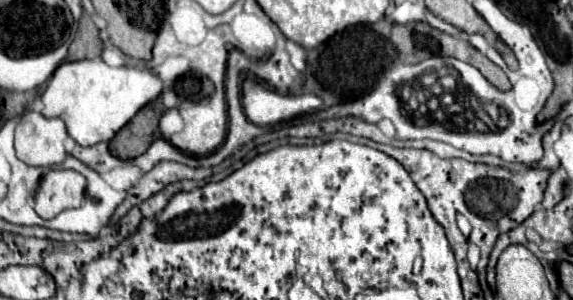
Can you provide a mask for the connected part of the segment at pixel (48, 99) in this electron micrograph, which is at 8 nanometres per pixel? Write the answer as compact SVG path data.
M83 59L73 63L61 63L53 73L47 89L41 95L45 117L59 117L67 125L67 133L79 145L97 145L111 141L115 133L149 101L157 99L163 89L163 81L147 67L123 65L109 67L103 59Z

